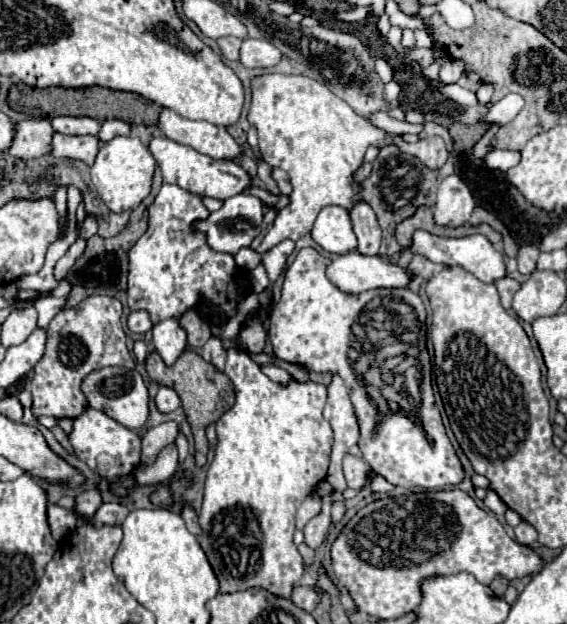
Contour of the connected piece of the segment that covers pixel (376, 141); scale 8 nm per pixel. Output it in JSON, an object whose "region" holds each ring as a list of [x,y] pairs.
{"region":[[[266,74],[254,78],[248,120],[258,128],[264,162],[288,172],[292,184],[292,194],[288,196],[290,202],[278,210],[274,226],[262,240],[258,252],[266,252],[286,238],[296,242],[308,234],[312,230],[312,220],[316,220],[320,208],[324,206],[338,204],[352,210],[358,192],[362,190],[354,174],[364,164],[364,154],[370,146],[382,148],[394,144],[402,154],[418,158],[432,170],[442,168],[448,160],[448,150],[440,136],[430,136],[426,140],[418,140],[416,144],[408,144],[398,134],[380,130],[368,120],[360,118],[344,100],[328,92],[328,86],[308,76]]]}

